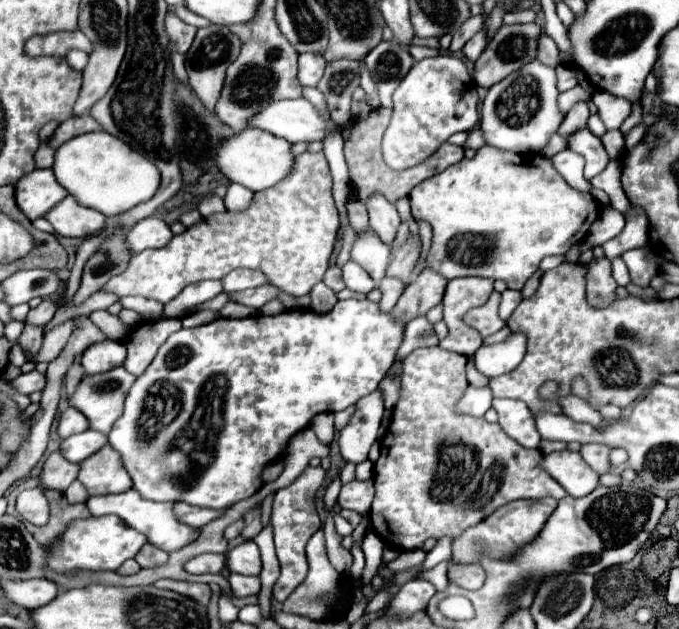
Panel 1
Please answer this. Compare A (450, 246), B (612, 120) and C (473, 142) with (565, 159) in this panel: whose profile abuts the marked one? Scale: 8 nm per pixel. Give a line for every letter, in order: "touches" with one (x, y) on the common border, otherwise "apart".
A: touches (564, 178)
B: apart
C: apart

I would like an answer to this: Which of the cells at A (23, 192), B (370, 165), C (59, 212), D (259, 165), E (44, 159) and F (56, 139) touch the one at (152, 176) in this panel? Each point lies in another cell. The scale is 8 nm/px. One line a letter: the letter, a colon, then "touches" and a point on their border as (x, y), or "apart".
A: touches (58, 181)
B: apart
C: touches (87, 206)
D: apart
E: touches (53, 158)
F: touches (77, 136)

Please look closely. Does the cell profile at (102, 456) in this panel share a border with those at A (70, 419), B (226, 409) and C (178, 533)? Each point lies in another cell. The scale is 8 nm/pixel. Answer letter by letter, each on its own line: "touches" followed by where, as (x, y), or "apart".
A: apart
B: touches (122, 463)
C: touches (111, 493)

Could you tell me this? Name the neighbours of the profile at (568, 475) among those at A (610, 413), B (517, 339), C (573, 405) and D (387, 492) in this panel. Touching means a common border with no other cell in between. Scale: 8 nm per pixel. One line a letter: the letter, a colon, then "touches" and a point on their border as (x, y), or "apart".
A: apart
B: apart
C: apart
D: touches (551, 476)

